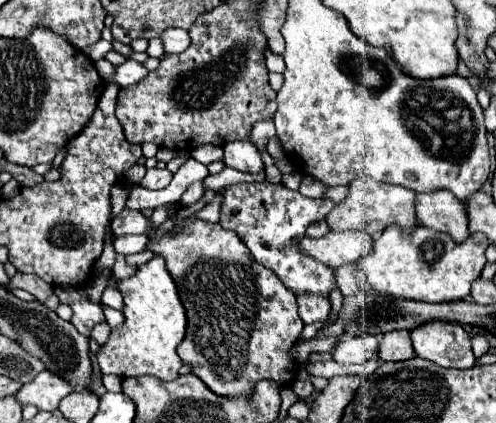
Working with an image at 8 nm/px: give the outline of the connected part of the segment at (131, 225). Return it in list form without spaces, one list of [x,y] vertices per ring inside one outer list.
[[[124,208],[124,210],[112,220],[112,232],[114,232],[114,236],[146,234],[148,230],[150,230],[150,218],[146,218],[140,210]]]

